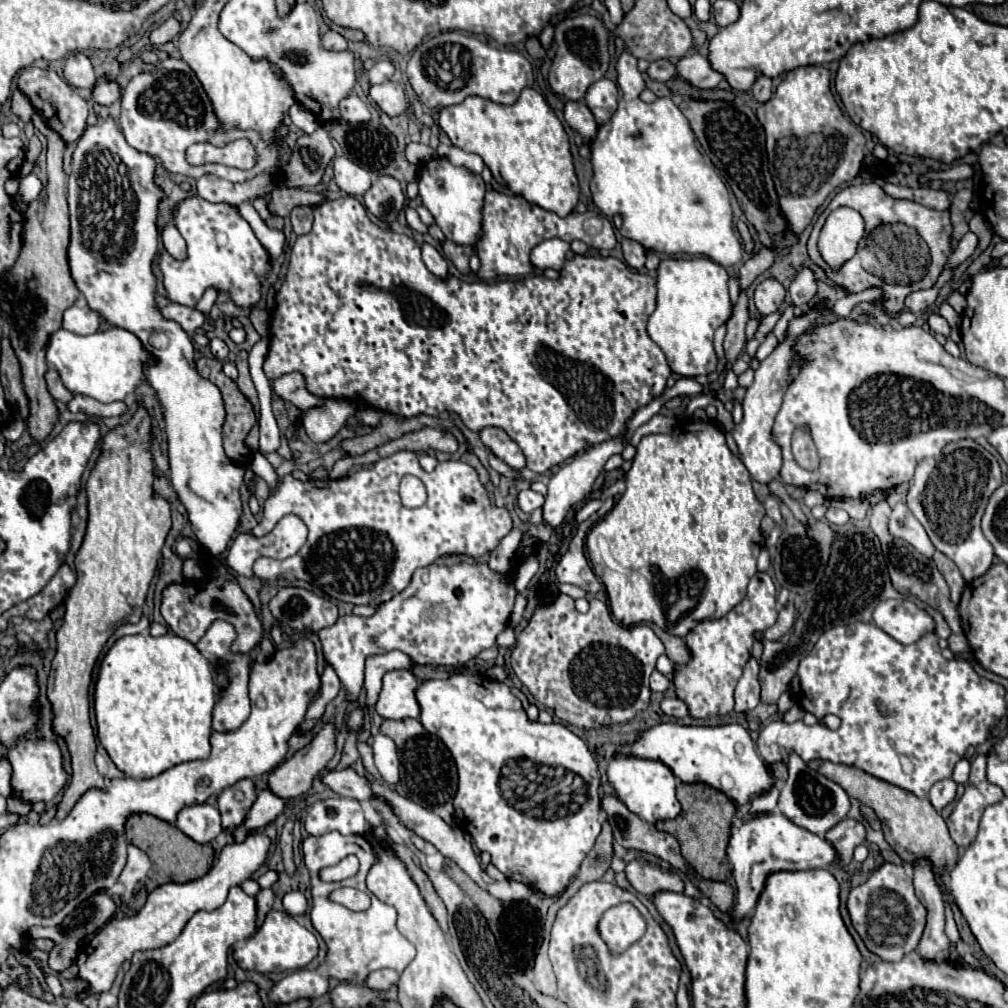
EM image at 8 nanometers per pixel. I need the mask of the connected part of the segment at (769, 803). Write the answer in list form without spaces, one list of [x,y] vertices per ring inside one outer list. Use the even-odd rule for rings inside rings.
[[[772,787],[770,793],[756,797],[750,803],[750,813],[778,813],[778,789]]]

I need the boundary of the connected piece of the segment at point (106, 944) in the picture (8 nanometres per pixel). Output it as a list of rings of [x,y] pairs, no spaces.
[[[252,831],[252,833],[248,833],[248,837],[242,843],[236,843],[236,841],[228,843],[222,849],[214,867],[204,877],[188,881],[188,883],[160,885],[148,895],[148,901],[136,915],[124,917],[124,919],[110,919],[104,925],[104,929],[84,947],[84,951],[80,951],[78,959],[76,959],[79,968],[78,977],[90,983],[90,993],[108,991],[116,979],[120,965],[126,959],[130,959],[136,951],[158,949],[158,947],[174,941],[196,911],[202,911],[202,909],[214,911],[216,907],[220,907],[226,901],[230,887],[244,883],[246,879],[250,879],[254,875],[254,871],[258,871],[262,867],[270,845],[272,845],[272,841],[268,835]]]

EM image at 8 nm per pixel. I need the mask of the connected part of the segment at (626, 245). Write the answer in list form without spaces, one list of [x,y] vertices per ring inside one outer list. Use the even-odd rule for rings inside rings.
[[[622,239],[622,251],[624,251],[624,259],[630,267],[634,269],[642,269],[644,261],[646,261],[646,249],[642,245],[638,245],[638,241],[630,241],[630,239]]]

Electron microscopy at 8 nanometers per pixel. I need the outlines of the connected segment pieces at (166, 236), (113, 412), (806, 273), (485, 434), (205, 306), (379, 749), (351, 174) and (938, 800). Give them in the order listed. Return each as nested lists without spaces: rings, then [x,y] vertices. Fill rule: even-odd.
[[[164,225],[162,227],[162,243],[164,243],[164,249],[174,257],[174,259],[184,259],[186,255],[186,243],[182,239],[182,235],[178,233],[178,229],[174,225]]]
[[[74,395],[74,399],[68,403],[68,409],[72,413],[84,411],[90,417],[120,417],[128,411],[124,401],[114,401],[114,403],[100,403],[92,397],[82,397],[82,395]]]
[[[802,267],[788,289],[794,305],[804,305],[816,295],[816,277],[814,271],[808,267]]]
[[[486,427],[484,431],[480,431],[480,439],[500,461],[510,465],[512,469],[524,469],[526,467],[524,453],[502,429]]]
[[[208,289],[208,291],[204,293],[204,297],[202,297],[202,299],[198,301],[198,305],[196,305],[196,309],[206,317],[208,323],[212,323],[210,309],[212,309],[212,305],[214,305],[214,299],[216,299],[216,291],[214,291],[214,289]]]
[[[378,733],[374,737],[372,749],[374,749],[376,767],[378,767],[380,775],[382,775],[382,779],[388,781],[390,785],[396,785],[398,783],[398,767],[400,767],[400,761],[398,761],[398,753],[396,753],[394,741],[390,737]]]
[[[346,157],[334,159],[334,181],[348,195],[364,195],[370,187],[370,175]]]
[[[942,779],[938,783],[932,785],[930,793],[928,793],[928,801],[932,803],[932,807],[940,813],[950,801],[954,801],[956,797],[956,781],[954,779]]]

